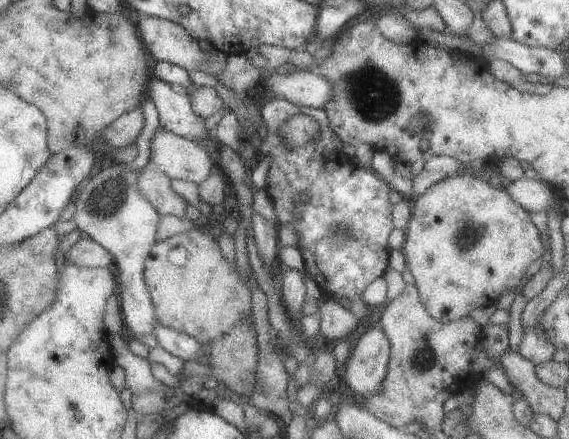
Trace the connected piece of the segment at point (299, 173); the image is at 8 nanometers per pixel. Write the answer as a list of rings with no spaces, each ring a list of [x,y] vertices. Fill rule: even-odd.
[[[273,97],[263,106],[261,117],[263,124],[266,125],[266,138],[262,141],[253,164],[255,165],[261,162],[264,157],[270,156],[265,190],[274,205],[277,223],[279,222],[280,226],[292,223],[293,219],[297,218],[297,206],[293,205],[293,199],[296,199],[297,195],[307,193],[307,199],[299,210],[299,219],[296,222],[297,241],[295,244],[303,256],[303,268],[300,272],[302,280],[305,282],[305,280],[310,279],[315,282],[325,295],[325,299],[343,305],[345,309],[354,312],[359,320],[362,320],[366,315],[373,315],[376,310],[366,312],[366,305],[346,305],[358,300],[366,286],[374,282],[376,278],[383,276],[389,268],[388,257],[391,249],[387,240],[390,232],[395,228],[391,219],[391,212],[394,208],[394,205],[390,202],[391,186],[374,170],[360,168],[354,159],[344,155],[345,144],[329,127],[329,118],[324,109],[298,106],[287,100]],[[295,114],[308,115],[316,119],[316,122],[321,126],[321,137],[305,147],[290,149],[283,144],[283,139],[279,137],[277,127]]]

